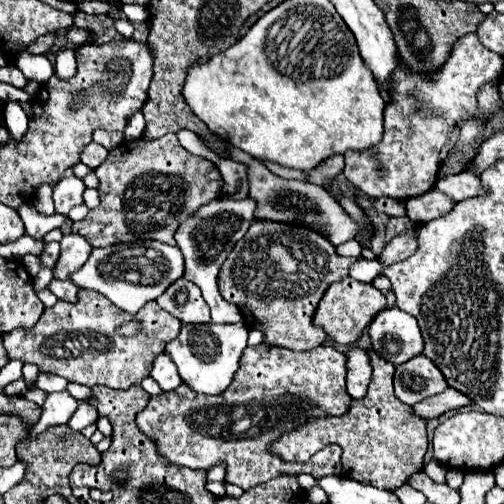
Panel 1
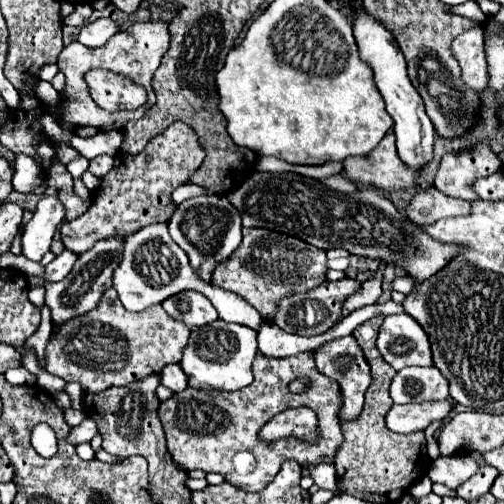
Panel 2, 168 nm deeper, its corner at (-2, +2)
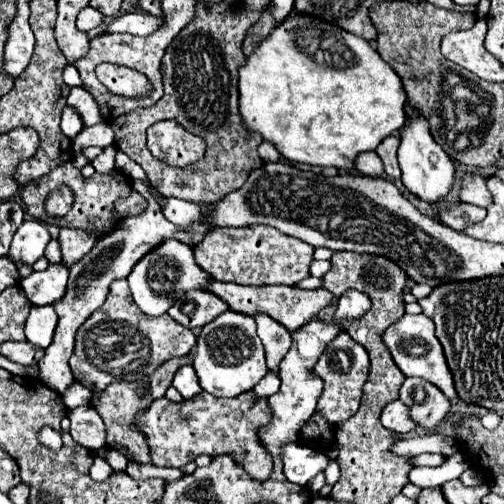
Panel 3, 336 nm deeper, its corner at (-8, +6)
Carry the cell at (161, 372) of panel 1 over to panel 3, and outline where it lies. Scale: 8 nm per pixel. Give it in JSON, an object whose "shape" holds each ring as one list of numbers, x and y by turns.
{"shape":[[184,365,176,371,174,375,174,381,172,385,178,389,178,393,184,397,184,399,192,399,196,395,202,393,202,387,198,383,198,377,194,373,194,367,192,365]]}

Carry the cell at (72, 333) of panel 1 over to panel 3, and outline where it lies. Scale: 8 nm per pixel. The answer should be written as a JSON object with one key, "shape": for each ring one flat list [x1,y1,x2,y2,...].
{"shape":[[118,279,110,285,110,295,104,305,100,305,100,309,96,309,96,313,80,325,76,333,76,347,70,357,70,369,78,383,100,393,114,381,130,381,154,373,164,361,188,355,194,345,194,333,184,329,170,315,156,319,140,313,132,301,128,281]]}

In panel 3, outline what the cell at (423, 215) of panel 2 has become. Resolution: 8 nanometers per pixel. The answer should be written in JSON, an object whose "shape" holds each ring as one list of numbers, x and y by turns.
{"shape":[[460,203,460,205,444,209,440,213,440,221,456,231,464,231,468,225,480,223,484,217,486,217,486,209,480,209,480,207,468,205,468,203]]}

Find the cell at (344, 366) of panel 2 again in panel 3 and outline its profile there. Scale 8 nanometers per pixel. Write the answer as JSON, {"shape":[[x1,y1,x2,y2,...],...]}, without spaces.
{"shape":[[338,333,324,349,324,353,320,355,316,367,312,369,316,377,320,377,324,381,324,389,322,395,318,397,318,407,316,411,330,423,330,425,338,425,340,421,352,417,352,413,356,413,356,409,360,407,360,393,362,393,362,385,368,377,368,369,370,369,370,361,368,361,368,353,362,345,358,345,348,333]]}

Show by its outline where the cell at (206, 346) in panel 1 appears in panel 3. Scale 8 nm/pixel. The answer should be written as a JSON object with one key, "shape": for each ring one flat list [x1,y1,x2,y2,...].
{"shape":[[226,311,224,315,216,317,216,321,208,323,198,335,192,367,196,369,202,389,212,393,214,397,236,397,240,393,252,391,258,381,268,373,264,347,256,333,254,317]]}

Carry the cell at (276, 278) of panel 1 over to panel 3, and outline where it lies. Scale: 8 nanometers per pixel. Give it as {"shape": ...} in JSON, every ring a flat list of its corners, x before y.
{"shape":[[250,225,250,227,228,227,228,229,214,229,200,241,200,245,192,247,194,259,202,271,206,271,216,281,238,283,238,285,294,285,308,277,308,265,312,263,312,247,300,239,288,237,274,227,268,225]]}

